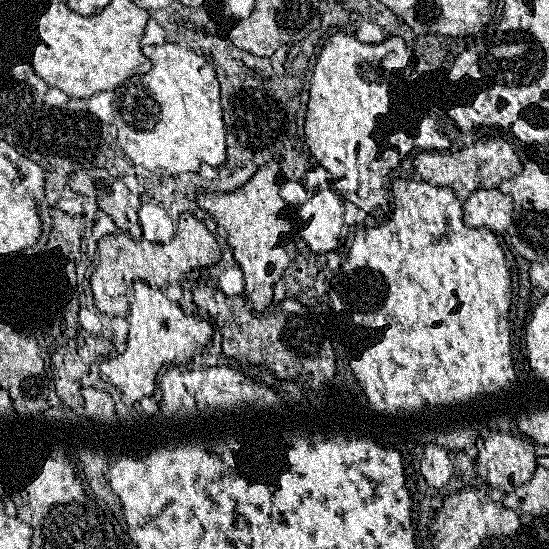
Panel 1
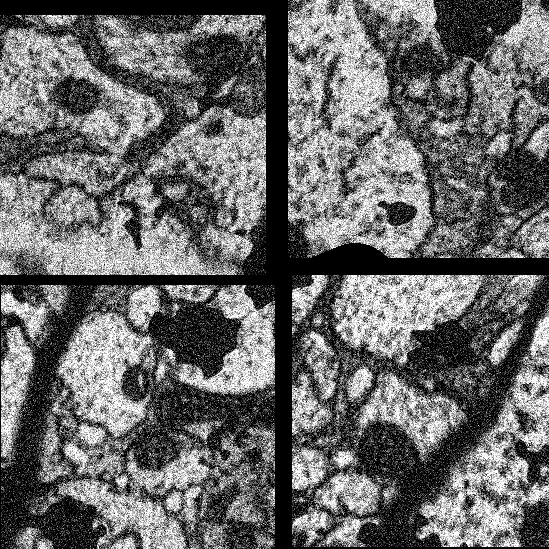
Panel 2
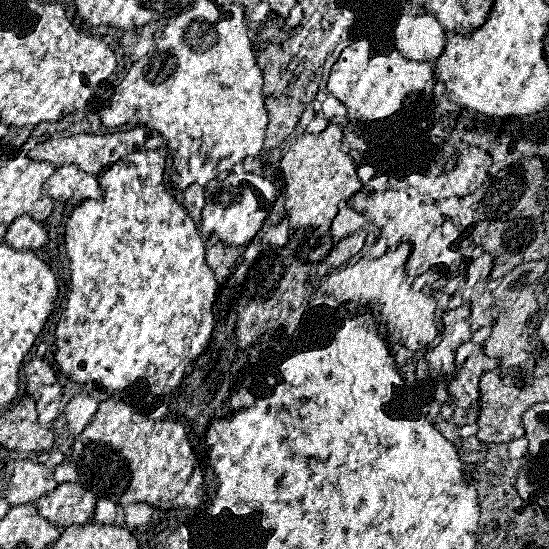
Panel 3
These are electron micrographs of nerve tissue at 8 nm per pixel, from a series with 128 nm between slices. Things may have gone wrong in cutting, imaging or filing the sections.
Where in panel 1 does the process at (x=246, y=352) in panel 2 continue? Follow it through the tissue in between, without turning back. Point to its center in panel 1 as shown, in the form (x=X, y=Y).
(x=83, y=55)

